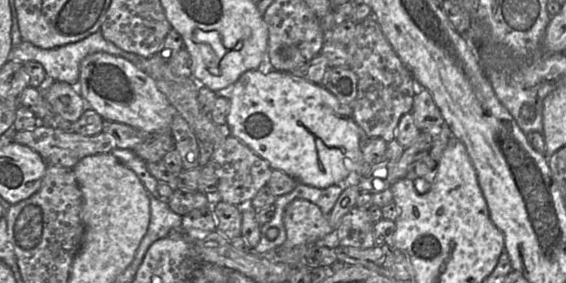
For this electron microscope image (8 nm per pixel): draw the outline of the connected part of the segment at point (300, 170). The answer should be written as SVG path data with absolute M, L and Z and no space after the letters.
M248 70L234 83L230 102L227 126L231 135L265 159L272 169L284 171L299 183L316 188L337 185L352 172L359 174L360 126L354 120L353 107L340 102L323 85L290 72L272 70L264 74L259 70Z

